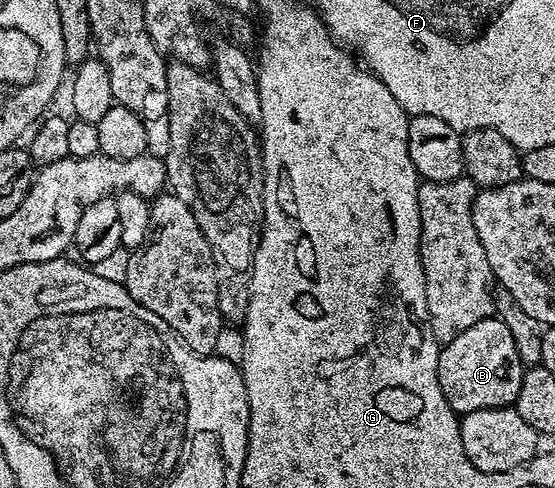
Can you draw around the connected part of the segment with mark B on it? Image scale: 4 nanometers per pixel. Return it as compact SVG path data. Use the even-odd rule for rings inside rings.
M491 317L489 319L485 319L484 321L476 321L476 325L471 325L469 329L464 329L459 335L452 337L452 341L448 341L446 344L444 344L441 350L439 350L438 376L440 377L440 385L444 389L446 399L450 403L450 408L452 408L454 411L457 411L459 416L467 415L473 411L479 411L485 407L509 407L517 404L518 394L520 393L520 385L522 384L524 364L516 347L516 337L512 335L512 329L510 328L509 322L507 322L505 318L498 318L499 317Z

